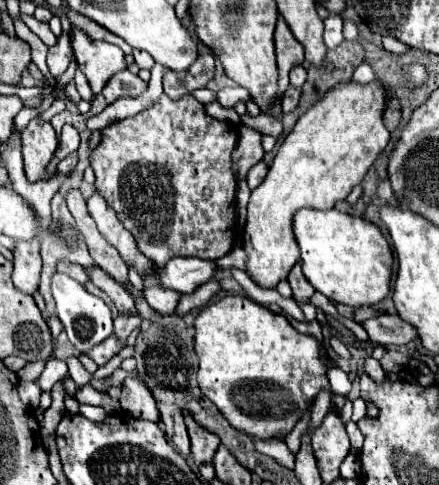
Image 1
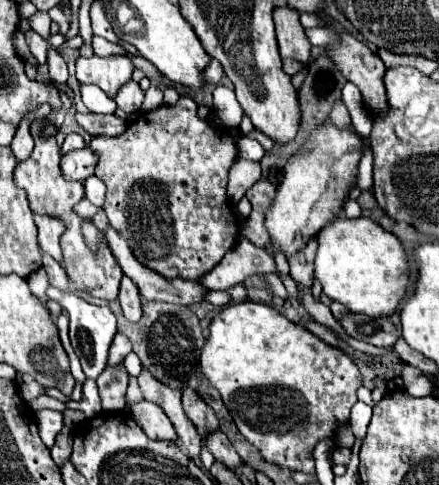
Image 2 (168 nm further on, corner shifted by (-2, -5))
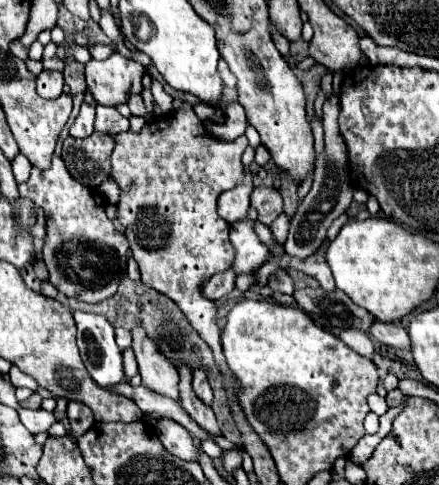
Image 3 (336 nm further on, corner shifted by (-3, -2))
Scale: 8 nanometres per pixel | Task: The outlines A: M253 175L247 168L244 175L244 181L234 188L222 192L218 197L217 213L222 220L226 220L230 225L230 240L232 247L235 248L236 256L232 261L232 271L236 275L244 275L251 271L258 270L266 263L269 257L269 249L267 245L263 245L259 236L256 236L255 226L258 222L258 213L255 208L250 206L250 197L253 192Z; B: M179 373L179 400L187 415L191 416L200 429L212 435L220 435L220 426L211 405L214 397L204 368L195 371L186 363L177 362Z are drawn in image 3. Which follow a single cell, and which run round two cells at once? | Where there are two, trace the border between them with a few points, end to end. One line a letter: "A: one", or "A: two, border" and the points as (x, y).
A: two, border (250, 206), (243, 219), (229, 224)
B: two, border (193, 371), (191, 374), (191, 387), (209, 405)

